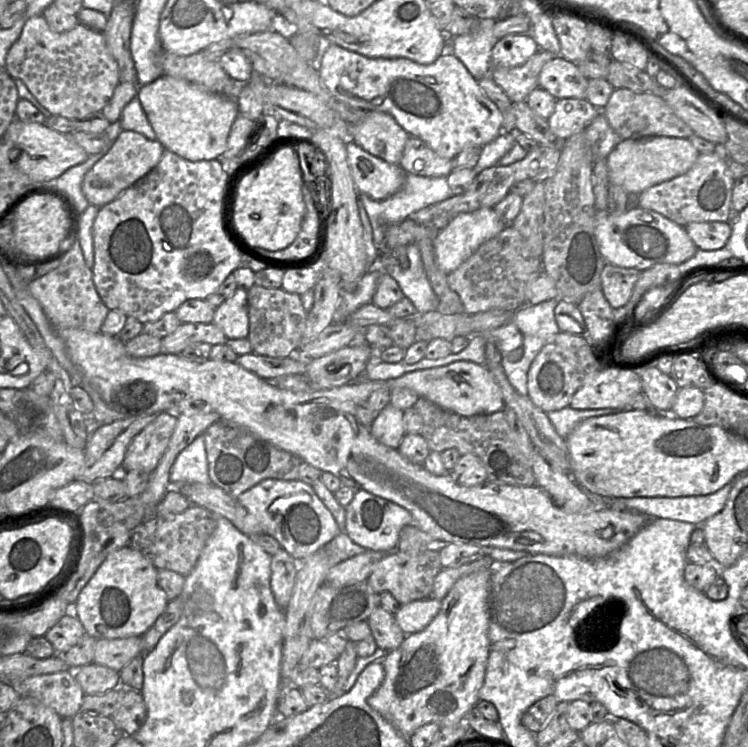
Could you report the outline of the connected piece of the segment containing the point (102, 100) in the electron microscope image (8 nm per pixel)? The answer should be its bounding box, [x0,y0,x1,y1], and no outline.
[4,15,120,119]

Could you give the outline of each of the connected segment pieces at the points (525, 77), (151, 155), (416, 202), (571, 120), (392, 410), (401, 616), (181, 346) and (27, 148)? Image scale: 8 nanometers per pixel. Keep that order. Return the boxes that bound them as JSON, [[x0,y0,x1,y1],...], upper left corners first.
[[489,50,559,103],[82,130,164,208],[360,173,453,247],[549,99,601,140],[369,404,406,449],[395,597,441,635],[161,323,227,354],[17,122,89,184]]

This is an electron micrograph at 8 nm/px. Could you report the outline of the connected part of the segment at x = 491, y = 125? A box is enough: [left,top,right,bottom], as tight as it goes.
[318,44,502,159]

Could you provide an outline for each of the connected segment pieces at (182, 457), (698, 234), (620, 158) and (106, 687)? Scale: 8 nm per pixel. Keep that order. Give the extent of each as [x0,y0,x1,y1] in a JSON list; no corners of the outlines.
[[170,433,211,483],[684,222,732,251],[608,136,700,194],[74,662,121,695]]

